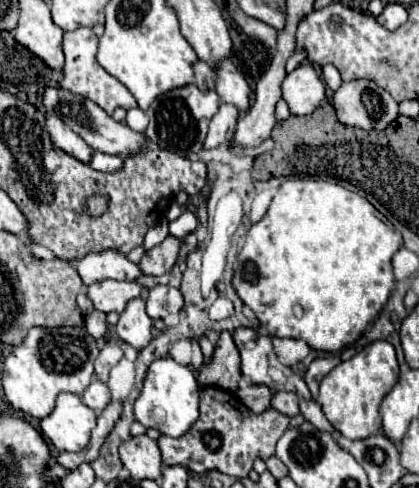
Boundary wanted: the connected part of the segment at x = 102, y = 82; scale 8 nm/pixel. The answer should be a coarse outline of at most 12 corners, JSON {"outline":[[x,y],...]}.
{"outline":[[91,27],[63,35],[61,87],[105,113],[137,107],[129,89],[95,59]]}

